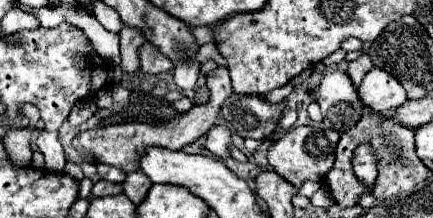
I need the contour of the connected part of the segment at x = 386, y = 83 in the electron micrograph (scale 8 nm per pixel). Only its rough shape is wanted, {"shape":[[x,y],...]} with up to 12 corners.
{"shape":[[381,68],[359,86],[373,112],[399,108],[405,88]]}

